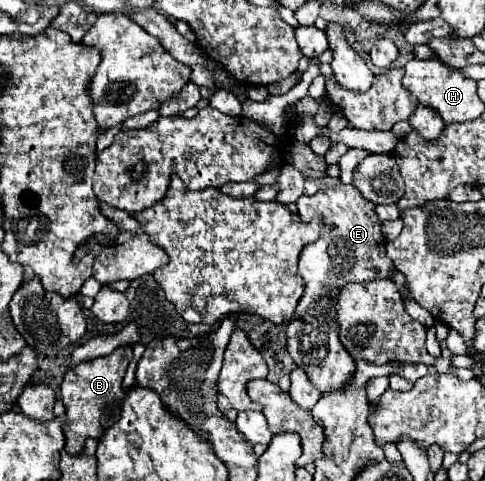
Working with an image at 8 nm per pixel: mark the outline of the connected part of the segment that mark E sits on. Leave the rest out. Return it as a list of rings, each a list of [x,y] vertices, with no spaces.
[[[340,183],[338,187],[320,189],[312,197],[302,195],[296,203],[298,213],[305,223],[312,219],[322,221],[320,239],[306,245],[300,253],[298,273],[306,281],[306,289],[296,307],[296,319],[288,323],[288,353],[294,363],[304,369],[310,381],[322,391],[342,389],[348,375],[354,373],[354,359],[340,343],[336,321],[336,297],[350,281],[368,281],[370,275],[392,275],[394,265],[384,251],[384,237],[380,219],[376,217],[374,203],[364,199],[354,185]]]

